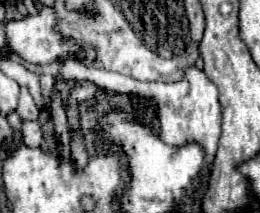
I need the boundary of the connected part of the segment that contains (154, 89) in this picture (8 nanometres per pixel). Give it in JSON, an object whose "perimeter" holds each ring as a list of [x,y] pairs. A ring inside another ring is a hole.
{"perimeter":[[[60,59],[58,65],[58,81],[60,83],[68,83],[68,81],[92,81],[96,87],[100,89],[108,89],[108,91],[118,91],[118,93],[126,93],[126,95],[134,95],[134,97],[142,97],[146,101],[150,101],[156,109],[158,109],[158,119],[160,119],[160,137],[166,143],[172,143],[174,147],[180,147],[180,143],[200,143],[200,147],[204,147],[204,161],[206,167],[204,171],[200,171],[198,181],[192,181],[190,185],[190,193],[196,191],[200,187],[200,181],[208,177],[210,173],[210,165],[214,161],[216,149],[218,149],[218,141],[220,141],[220,103],[218,103],[218,89],[214,83],[208,81],[208,77],[204,75],[204,71],[200,71],[198,67],[190,67],[184,81],[178,83],[142,83],[136,81],[132,77],[120,75],[120,73],[112,73],[112,71],[104,71],[104,69],[90,69],[74,59]]]}

